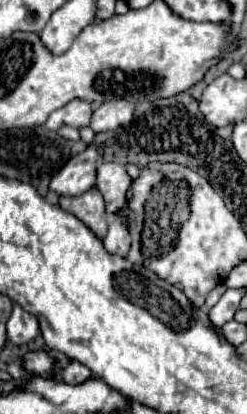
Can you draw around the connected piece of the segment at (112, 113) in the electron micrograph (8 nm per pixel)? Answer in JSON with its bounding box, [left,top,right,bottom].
[91,100,133,132]

